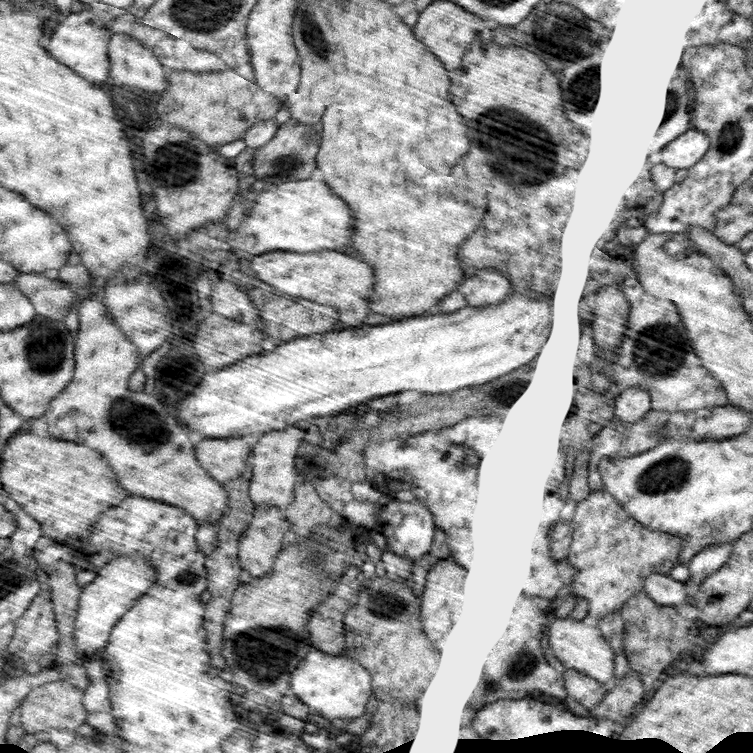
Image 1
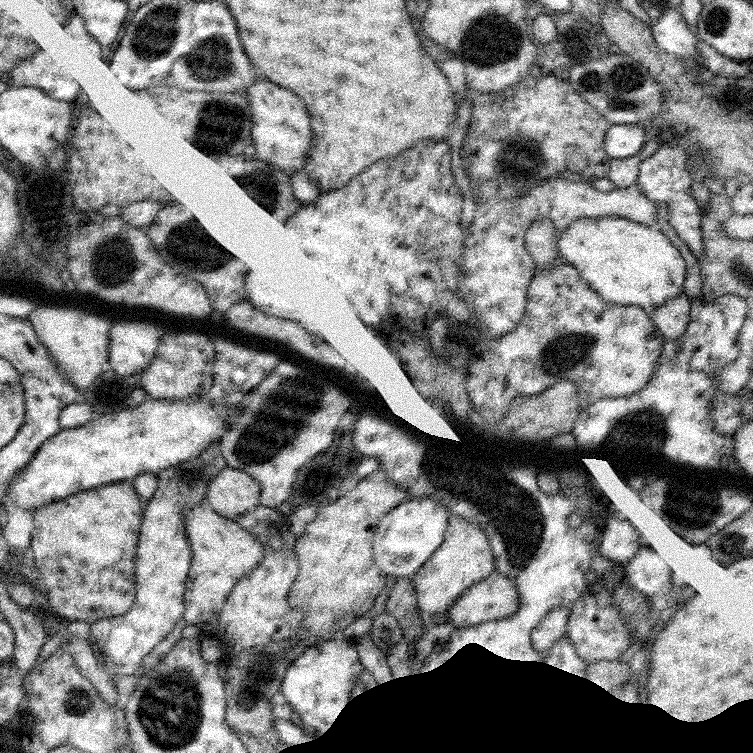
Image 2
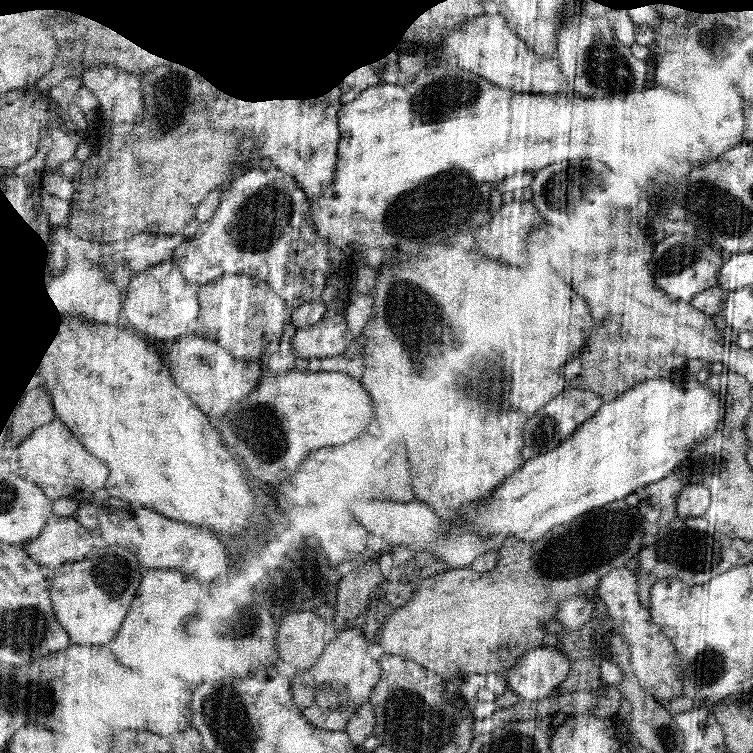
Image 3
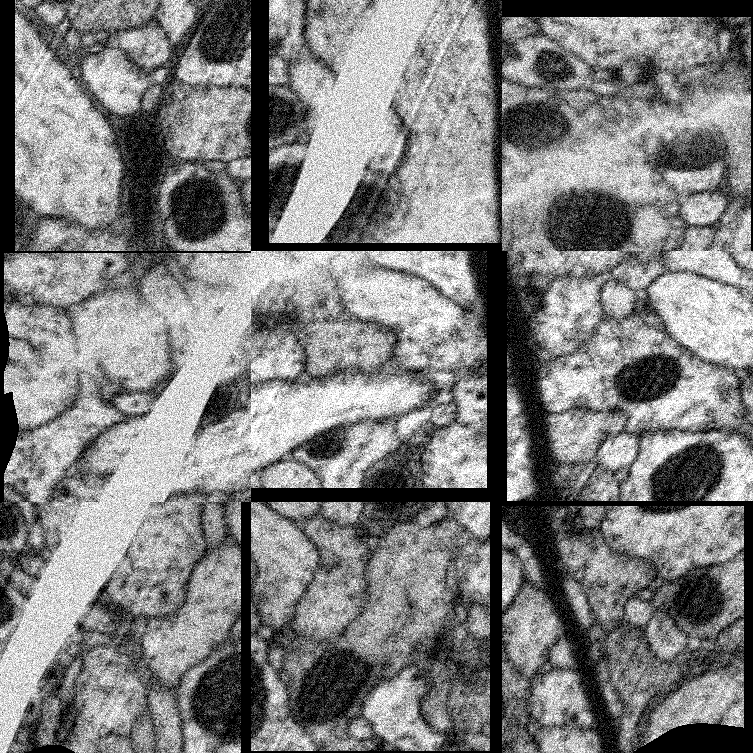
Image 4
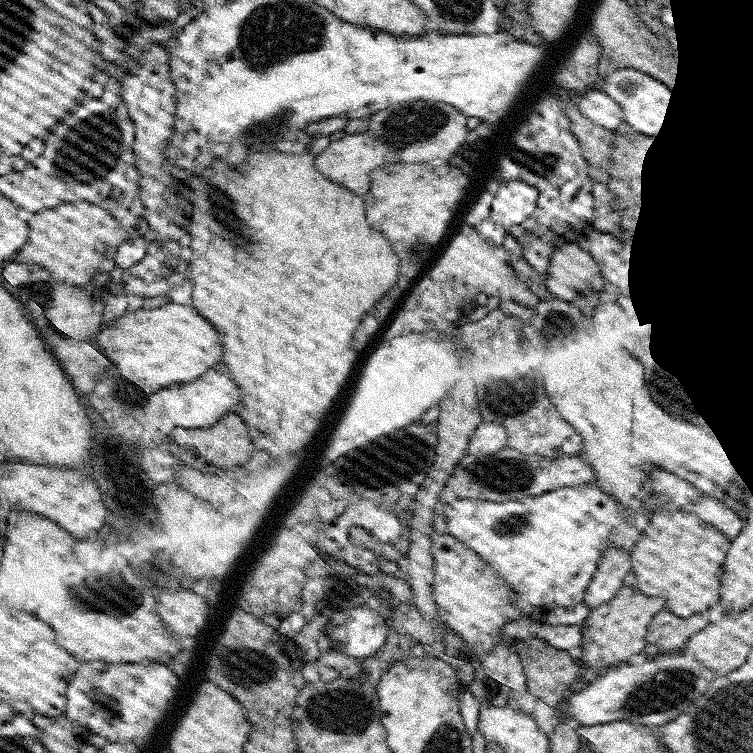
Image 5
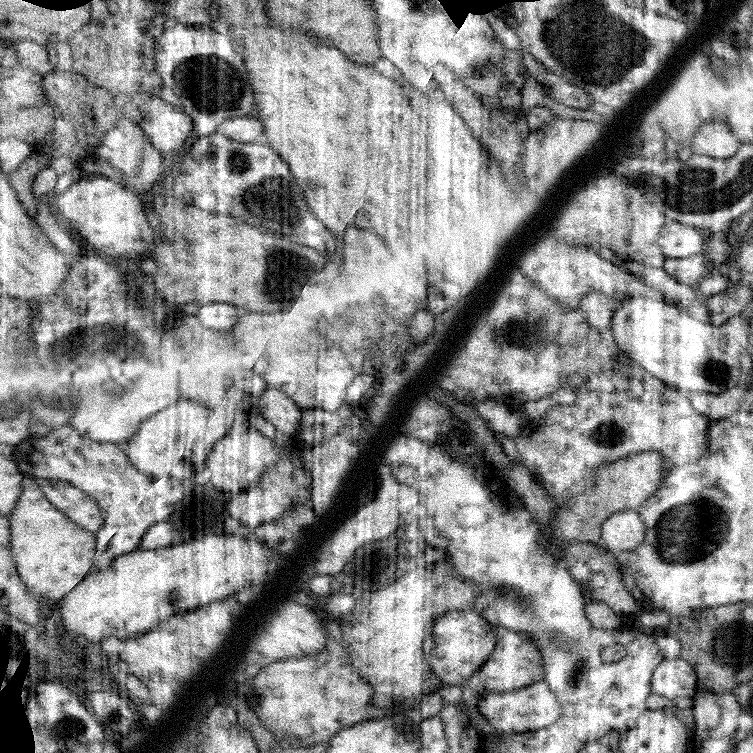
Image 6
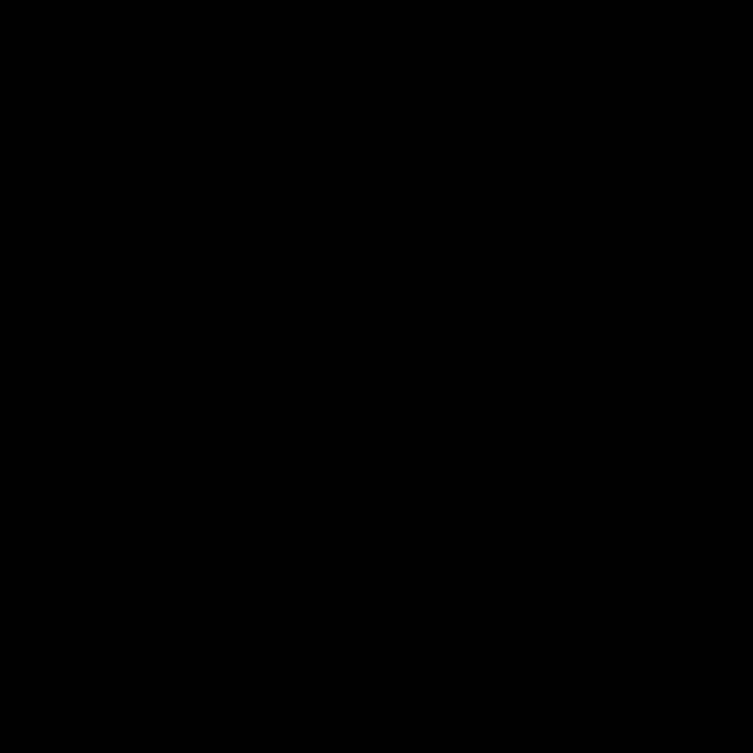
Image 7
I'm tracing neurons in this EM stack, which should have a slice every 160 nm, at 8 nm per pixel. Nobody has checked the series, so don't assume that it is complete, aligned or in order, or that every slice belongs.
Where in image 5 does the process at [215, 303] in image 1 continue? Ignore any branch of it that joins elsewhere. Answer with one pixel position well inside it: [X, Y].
[224, 493]

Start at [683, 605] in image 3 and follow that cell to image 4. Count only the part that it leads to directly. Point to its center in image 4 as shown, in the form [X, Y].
[699, 496]

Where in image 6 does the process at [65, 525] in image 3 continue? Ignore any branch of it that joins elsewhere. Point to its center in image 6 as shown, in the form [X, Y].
[73, 501]

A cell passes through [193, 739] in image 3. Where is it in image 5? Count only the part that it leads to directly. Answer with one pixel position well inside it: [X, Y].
[62, 738]

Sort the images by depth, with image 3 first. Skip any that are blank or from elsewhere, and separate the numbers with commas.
3, 5, 1, 4, 2, 6

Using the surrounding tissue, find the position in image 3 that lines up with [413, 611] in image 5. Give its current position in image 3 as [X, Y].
[614, 684]

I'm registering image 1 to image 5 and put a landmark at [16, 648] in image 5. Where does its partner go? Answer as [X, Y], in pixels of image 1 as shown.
[49, 471]

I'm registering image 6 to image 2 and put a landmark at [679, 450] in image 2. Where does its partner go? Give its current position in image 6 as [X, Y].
[745, 535]

